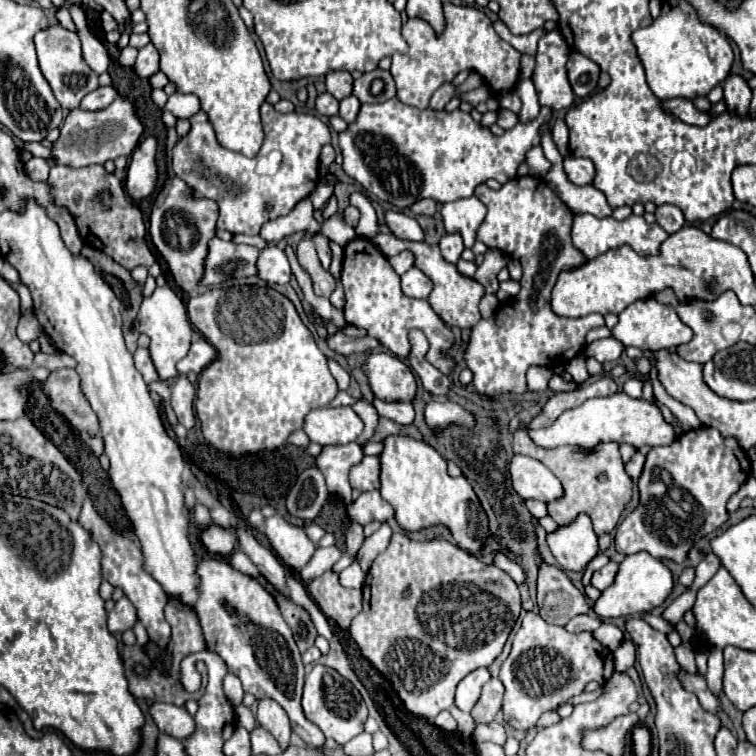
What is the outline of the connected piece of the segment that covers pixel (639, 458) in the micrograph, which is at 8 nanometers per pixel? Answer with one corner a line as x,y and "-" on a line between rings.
635,451
635,455
625,463
625,471
629,473
629,477
633,477
637,481
637,477
641,475
643,463
645,463
645,455
641,455
639,451

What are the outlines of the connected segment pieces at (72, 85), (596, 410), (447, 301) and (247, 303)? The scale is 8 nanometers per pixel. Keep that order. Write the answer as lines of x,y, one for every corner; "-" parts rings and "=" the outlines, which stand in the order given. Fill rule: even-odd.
59,23
49,25
49,29
41,29
35,35
35,49
37,49
37,59
39,59
39,69
43,77
49,81
49,87
53,89
53,95
57,97
61,107
69,111
75,109
79,101
83,99
83,95
99,87
97,75
89,69
89,65
83,59
81,41
75,31
69,31
=
619,391
611,397
597,397
589,399
579,407
573,407
565,413
561,413
553,425
537,431
529,431
531,439
545,449
553,449
559,445
577,445
583,449
591,449
601,441
617,441
617,443
631,443
637,449
643,445
655,447
655,445
671,445
675,441
675,429
673,423
667,423
659,405
647,401
647,399
635,399
627,393
=
381,233
377,237
373,237
373,243
389,257
389,255
397,255
405,249
413,251
417,261
415,265
433,281
433,291
429,295
429,303
433,307
433,311
449,325
449,327
459,327
459,329
471,329
479,319
479,301
485,295
485,289
481,289
481,283
473,281
471,277
465,277
457,271
456,265
447,263
441,253
439,253
439,245
427,245
427,243
413,243
413,241
401,241
397,239
393,233
=
231,287
209,289
187,303
189,321
215,347
217,357
209,363
197,385
195,411
203,437
209,445
231,455
277,449
287,443
287,435
301,429
303,417
311,409
329,405
337,395
337,383
327,367
327,357
317,347
311,331
299,319
293,303
271,287

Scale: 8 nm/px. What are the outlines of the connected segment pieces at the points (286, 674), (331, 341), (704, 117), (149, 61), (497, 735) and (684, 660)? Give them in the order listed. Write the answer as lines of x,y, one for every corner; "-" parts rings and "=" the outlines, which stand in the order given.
199,559
197,573
201,579
201,597
195,611
203,627
207,649
221,655
229,671
241,679
245,693
251,693
257,699
275,699
287,711
293,731
307,743
307,747
325,751
325,735
303,715
303,661
293,633
271,593
257,579
233,569
225,561
=
335,333
335,335
327,335
325,337
325,343
329,345
329,349
333,349
335,353
341,353
341,355
351,355
351,353
359,353
359,351
367,351
367,349
375,349
379,343
377,339
373,337
363,337
363,339
357,339
357,337
347,337
343,333
=
665,101
663,105
667,111
671,111
675,117
689,125
707,125
713,121
711,111
699,111
691,101
=
151,43
145,45
143,49
139,49
137,61
135,61
135,71
139,77
151,77
155,71
159,71
159,53
=
495,721
487,724
479,723
473,731
473,739
476,744
491,741
503,746
507,739
507,734
503,725
=
679,645
679,647
675,649
675,657
677,657
677,661
679,661
679,665
681,665
683,671
693,673
693,675
699,673
699,671
697,671
697,665
695,665
695,653
693,653
693,651
689,651
687,647

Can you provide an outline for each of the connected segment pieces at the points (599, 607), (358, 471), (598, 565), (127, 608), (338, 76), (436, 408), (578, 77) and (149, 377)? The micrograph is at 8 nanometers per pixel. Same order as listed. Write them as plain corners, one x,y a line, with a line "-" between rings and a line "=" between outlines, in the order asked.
635,553
625,557
619,563
619,571
617,577
613,581
613,585
605,591
601,591
601,597
593,603
593,611
597,613
597,617
601,619
615,619
615,617
631,617
637,613
649,613
655,607
659,607
669,591
673,589
673,577
671,571
655,557
651,557
649,553
=
365,455
361,463
349,471
349,485
359,491
379,489
379,459
=
601,552
596,555
587,566
587,571
585,571
585,575
583,575
583,583
587,585
587,583
589,583
589,577
591,577
591,573
601,569
609,561
610,559
=
121,597
115,603
113,611
109,611
109,631
111,633
123,633
123,631
131,629
135,625
135,621
137,621
137,613
127,597
=
333,71
325,75
325,87
335,99
343,99
351,95
353,89
353,77
349,71
=
445,401
445,403
429,403
425,407
425,421
427,425
435,427
435,429
443,429
451,423
457,423
457,425
469,425
473,427
475,425
475,419
471,413
467,413
461,405
457,403
451,403
451,401
=
573,51
567,61
567,73
569,73
573,93
577,97
587,97
597,87
599,65
577,51
=
137,347
137,351
133,353
133,359
135,359
137,371
143,375
143,379
147,383
151,383
151,381
157,379
157,371
155,371
155,367
151,363
151,357
149,357
149,351
145,347

